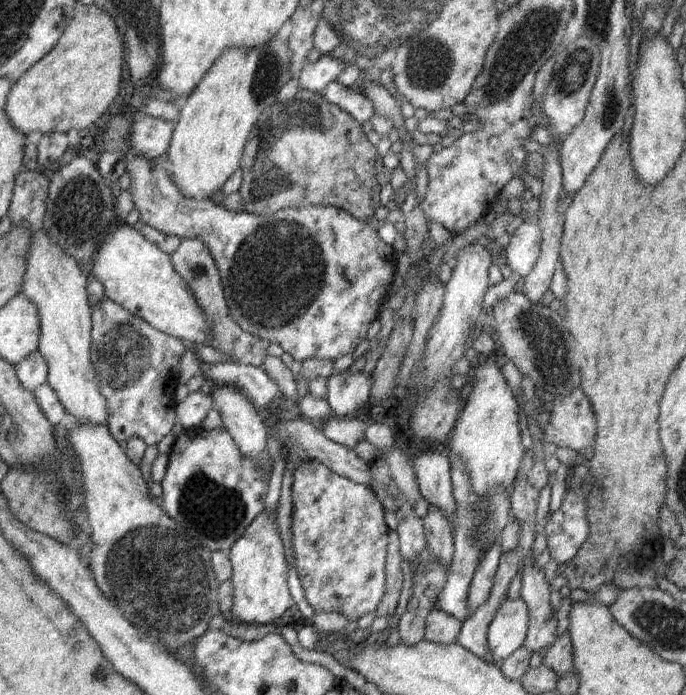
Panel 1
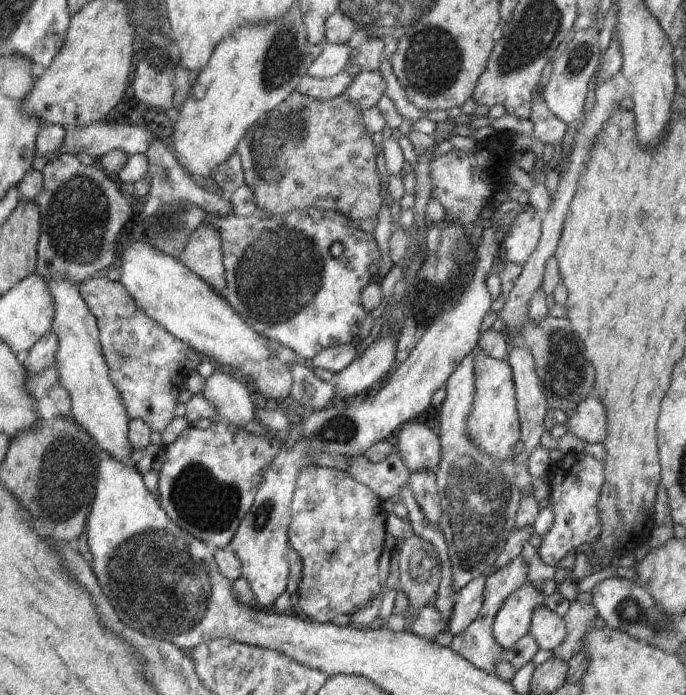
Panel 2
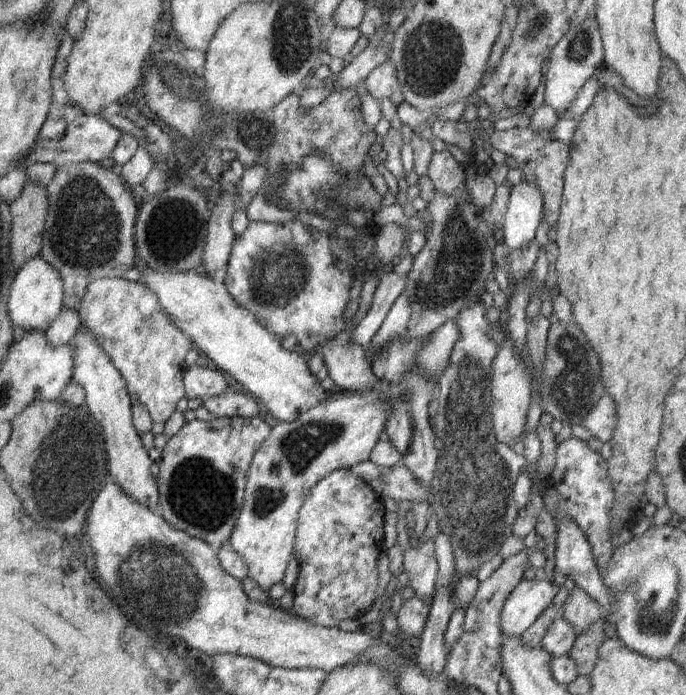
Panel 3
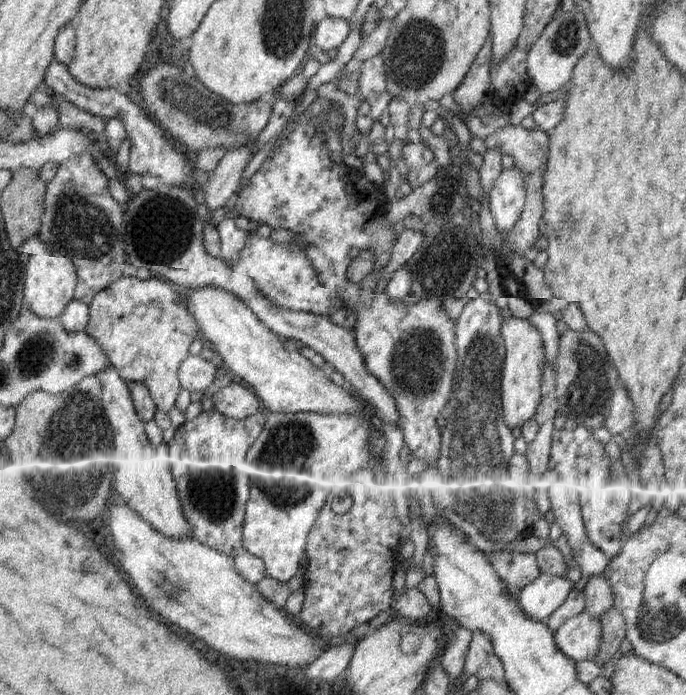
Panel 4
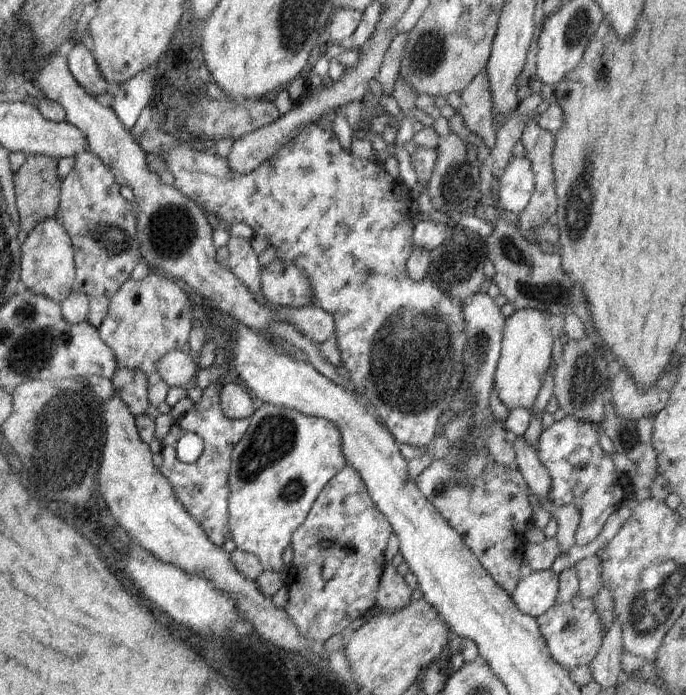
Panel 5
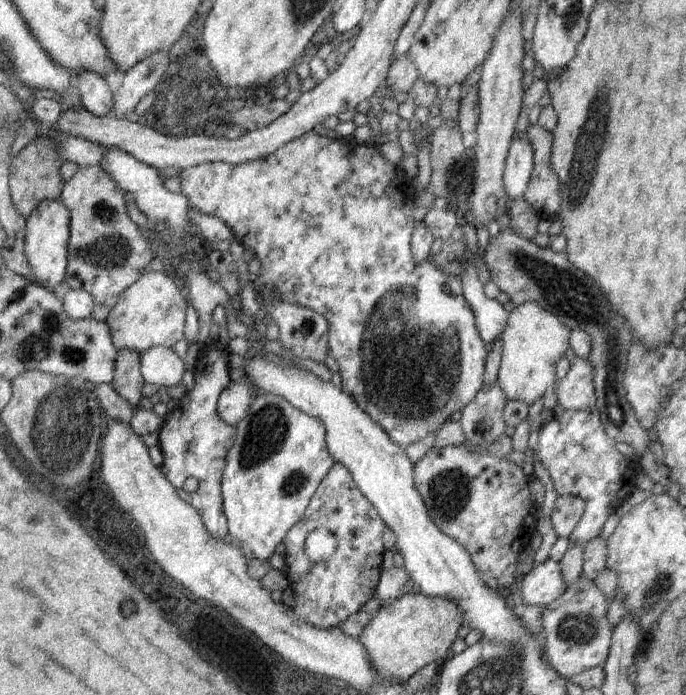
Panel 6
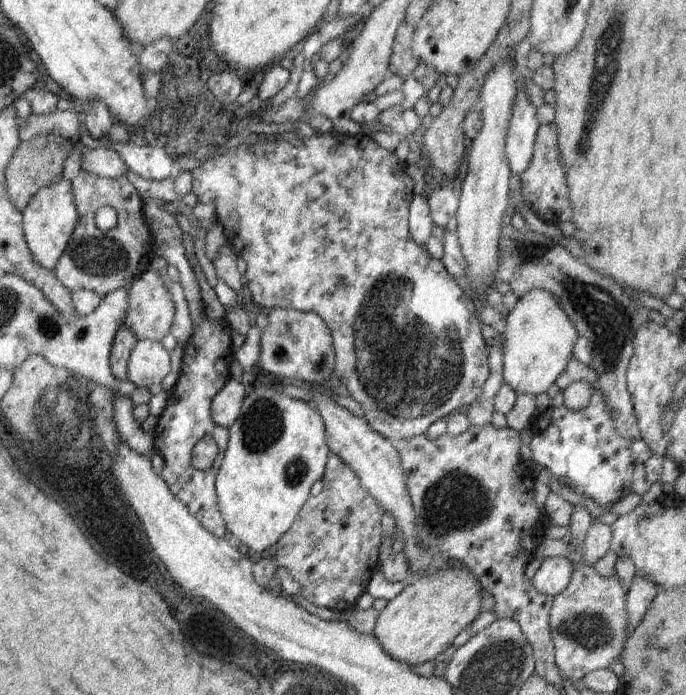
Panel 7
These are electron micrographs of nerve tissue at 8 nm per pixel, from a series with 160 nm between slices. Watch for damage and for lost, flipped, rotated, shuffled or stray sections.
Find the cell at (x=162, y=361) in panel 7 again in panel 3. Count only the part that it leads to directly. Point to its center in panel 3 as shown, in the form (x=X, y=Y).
(x=200, y=383)

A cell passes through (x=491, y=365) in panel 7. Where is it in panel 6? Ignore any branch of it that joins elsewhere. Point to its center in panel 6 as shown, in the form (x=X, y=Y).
(x=483, y=420)

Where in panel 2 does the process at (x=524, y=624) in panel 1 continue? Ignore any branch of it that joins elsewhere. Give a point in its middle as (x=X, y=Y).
(x=514, y=620)

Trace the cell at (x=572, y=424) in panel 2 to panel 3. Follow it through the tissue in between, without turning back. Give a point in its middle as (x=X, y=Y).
(x=602, y=422)

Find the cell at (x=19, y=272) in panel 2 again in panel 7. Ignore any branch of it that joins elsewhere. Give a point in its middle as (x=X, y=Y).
(x=37, y=163)

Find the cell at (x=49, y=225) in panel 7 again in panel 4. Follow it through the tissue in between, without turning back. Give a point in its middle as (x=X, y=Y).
(x=51, y=280)

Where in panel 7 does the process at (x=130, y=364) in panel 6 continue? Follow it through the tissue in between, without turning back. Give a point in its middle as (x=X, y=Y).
(x=125, y=341)

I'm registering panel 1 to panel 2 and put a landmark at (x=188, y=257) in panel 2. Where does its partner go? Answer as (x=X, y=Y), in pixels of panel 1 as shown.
(x=188, y=257)

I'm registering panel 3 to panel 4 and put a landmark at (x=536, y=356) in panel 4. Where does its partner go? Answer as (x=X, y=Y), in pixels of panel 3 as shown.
(x=531, y=356)

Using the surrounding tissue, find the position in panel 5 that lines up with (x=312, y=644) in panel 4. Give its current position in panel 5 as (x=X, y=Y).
(x=300, y=644)

